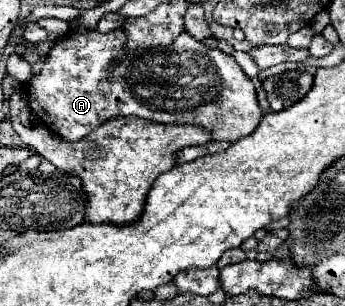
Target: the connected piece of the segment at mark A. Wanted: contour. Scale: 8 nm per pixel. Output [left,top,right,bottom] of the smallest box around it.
[29,29,263,143]

